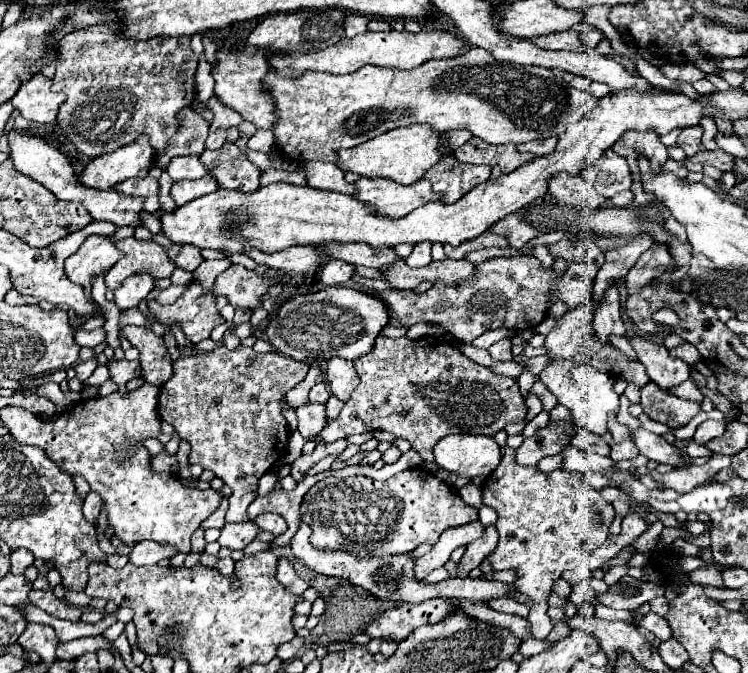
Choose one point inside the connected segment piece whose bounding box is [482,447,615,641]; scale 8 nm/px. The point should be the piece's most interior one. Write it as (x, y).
(547, 522)

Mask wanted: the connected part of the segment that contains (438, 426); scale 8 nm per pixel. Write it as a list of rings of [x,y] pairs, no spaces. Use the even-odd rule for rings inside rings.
[[[377,337],[377,343],[371,353],[353,361],[359,373],[361,383],[355,387],[351,397],[345,401],[341,413],[327,423],[323,429],[323,437],[317,443],[333,443],[337,439],[347,439],[355,433],[365,431],[389,431],[401,439],[407,439],[421,459],[434,462],[433,447],[445,435],[451,433],[473,433],[473,435],[495,435],[507,423],[517,423],[525,417],[527,405],[519,393],[517,381],[509,377],[501,377],[491,369],[477,365],[473,359],[465,357],[455,343],[447,343],[443,339],[389,339]]]

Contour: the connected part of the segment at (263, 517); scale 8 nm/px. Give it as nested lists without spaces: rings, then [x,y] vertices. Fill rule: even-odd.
[[[259,513],[259,515],[255,517],[255,523],[257,523],[261,529],[265,529],[265,531],[269,531],[269,533],[273,533],[273,535],[283,535],[283,533],[287,531],[285,519],[283,519],[281,515],[277,515],[277,513]]]

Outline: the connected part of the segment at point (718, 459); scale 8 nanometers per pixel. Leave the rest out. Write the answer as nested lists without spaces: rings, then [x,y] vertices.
[[[711,455],[709,461],[701,467],[695,465],[687,465],[687,469],[673,469],[671,473],[661,474],[657,470],[649,470],[646,466],[636,469],[639,475],[650,475],[659,483],[663,483],[665,487],[671,487],[675,491],[693,491],[695,487],[699,487],[701,483],[707,483],[715,473],[719,473],[723,467],[729,467],[731,459],[723,457],[723,455]]]

